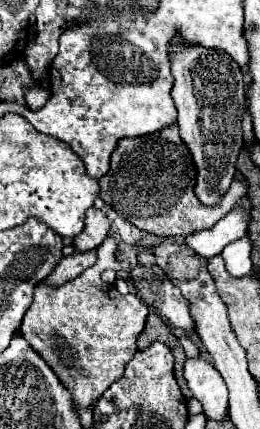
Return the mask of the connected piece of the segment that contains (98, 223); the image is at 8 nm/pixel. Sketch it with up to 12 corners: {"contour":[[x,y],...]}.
{"contour":[[87,210],[85,228],[73,238],[77,252],[97,248],[109,234],[109,218]]}

